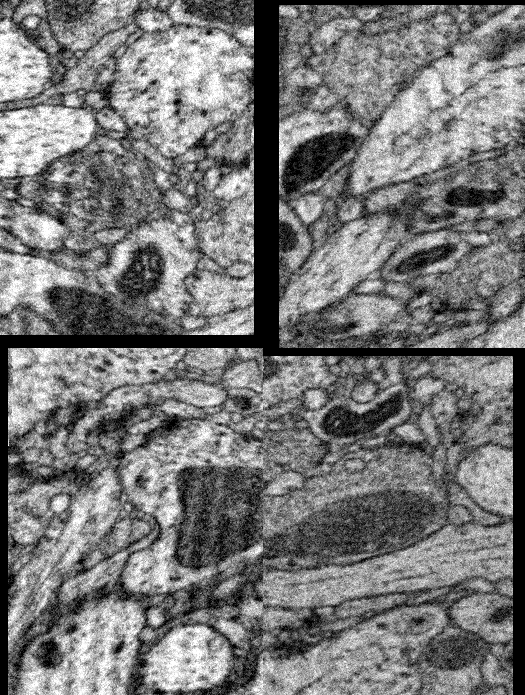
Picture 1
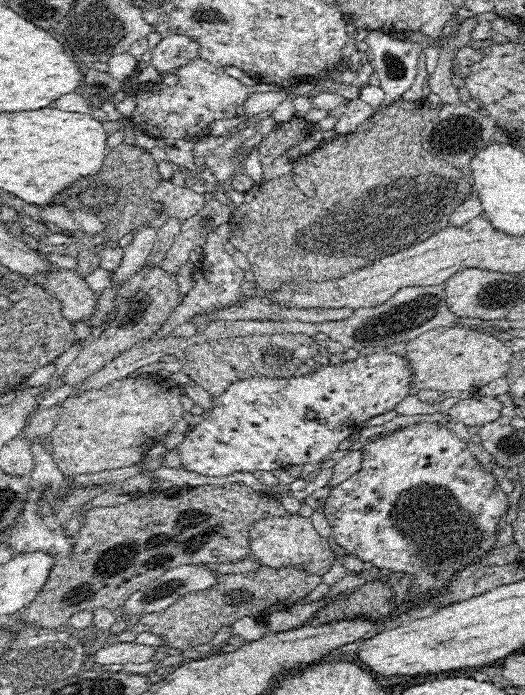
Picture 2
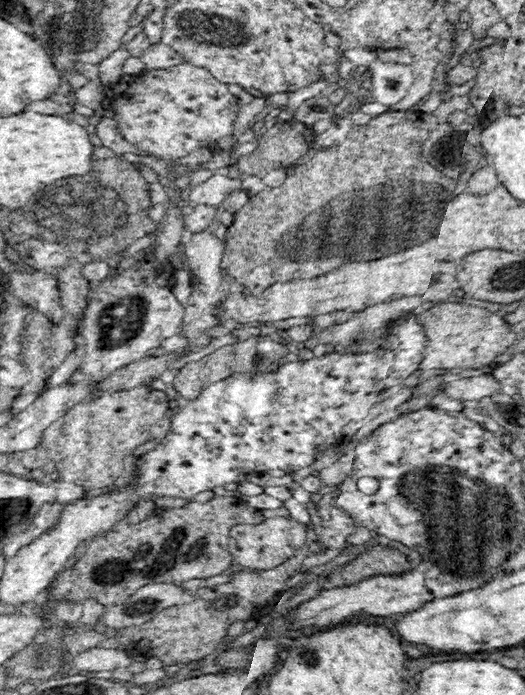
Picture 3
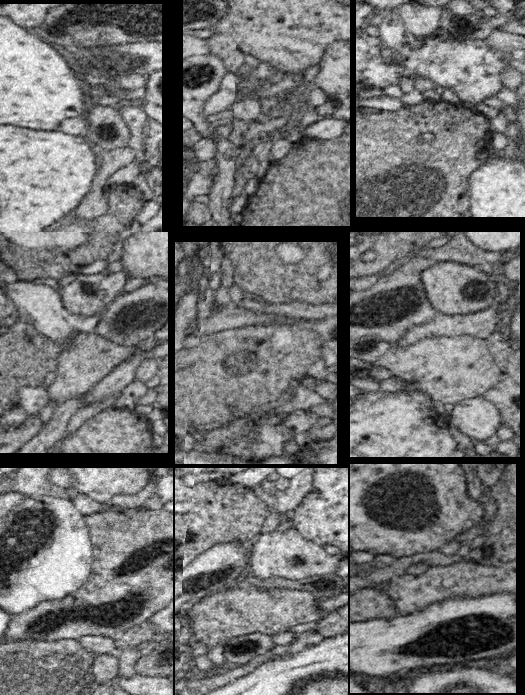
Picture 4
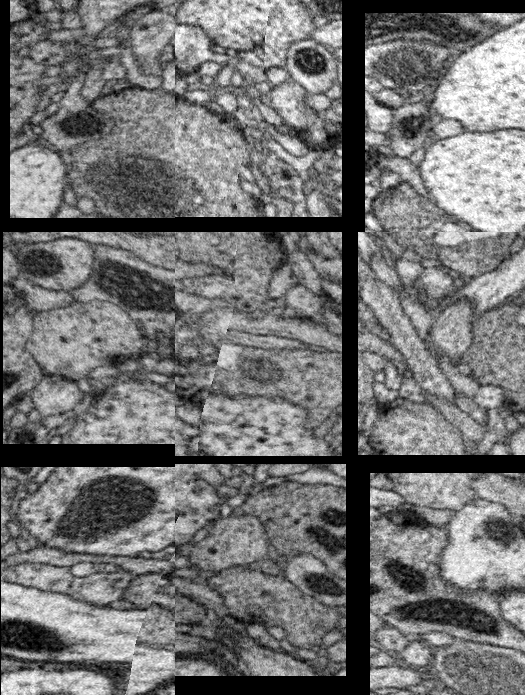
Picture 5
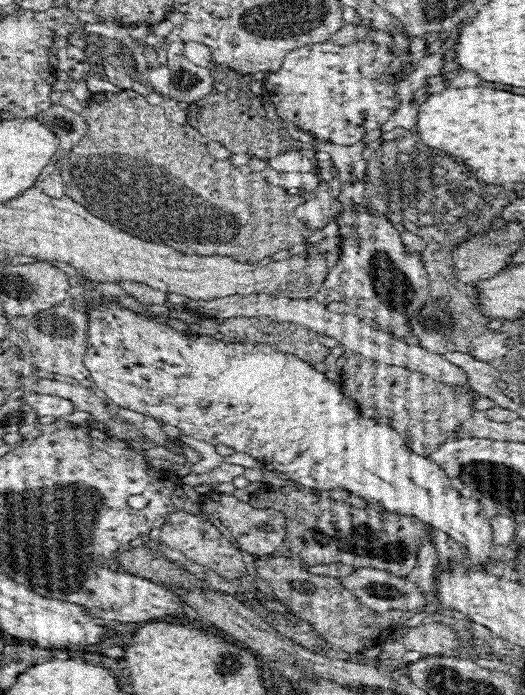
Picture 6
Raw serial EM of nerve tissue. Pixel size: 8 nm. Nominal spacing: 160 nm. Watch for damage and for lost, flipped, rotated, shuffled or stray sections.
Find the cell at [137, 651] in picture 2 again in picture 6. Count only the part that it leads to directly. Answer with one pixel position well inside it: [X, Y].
[428, 639]

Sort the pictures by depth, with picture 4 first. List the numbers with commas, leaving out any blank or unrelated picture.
4, 5, 2, 3, 6, 1

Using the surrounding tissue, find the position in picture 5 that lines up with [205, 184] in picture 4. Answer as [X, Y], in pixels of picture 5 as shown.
[308, 184]

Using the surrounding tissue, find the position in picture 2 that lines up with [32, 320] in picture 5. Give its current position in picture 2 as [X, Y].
[500, 351]

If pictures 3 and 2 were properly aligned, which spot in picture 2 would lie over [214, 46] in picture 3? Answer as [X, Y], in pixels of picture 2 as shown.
[220, 28]

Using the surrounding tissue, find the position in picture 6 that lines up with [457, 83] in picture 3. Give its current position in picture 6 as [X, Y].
[65, 66]

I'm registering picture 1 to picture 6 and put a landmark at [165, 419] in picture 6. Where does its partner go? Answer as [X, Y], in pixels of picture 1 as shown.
[110, 395]

